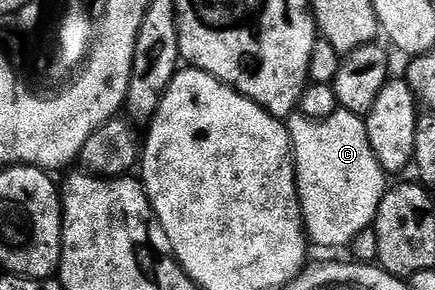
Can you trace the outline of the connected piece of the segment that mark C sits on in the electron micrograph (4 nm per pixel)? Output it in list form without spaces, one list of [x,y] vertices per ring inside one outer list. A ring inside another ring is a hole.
[[[297,110],[287,117],[292,136],[292,158],[296,165],[296,189],[304,215],[304,230],[313,245],[320,248],[344,248],[355,236],[371,229],[376,223],[378,206],[386,191],[386,174],[370,150],[367,123],[352,112],[338,110],[321,120],[306,118]]]

